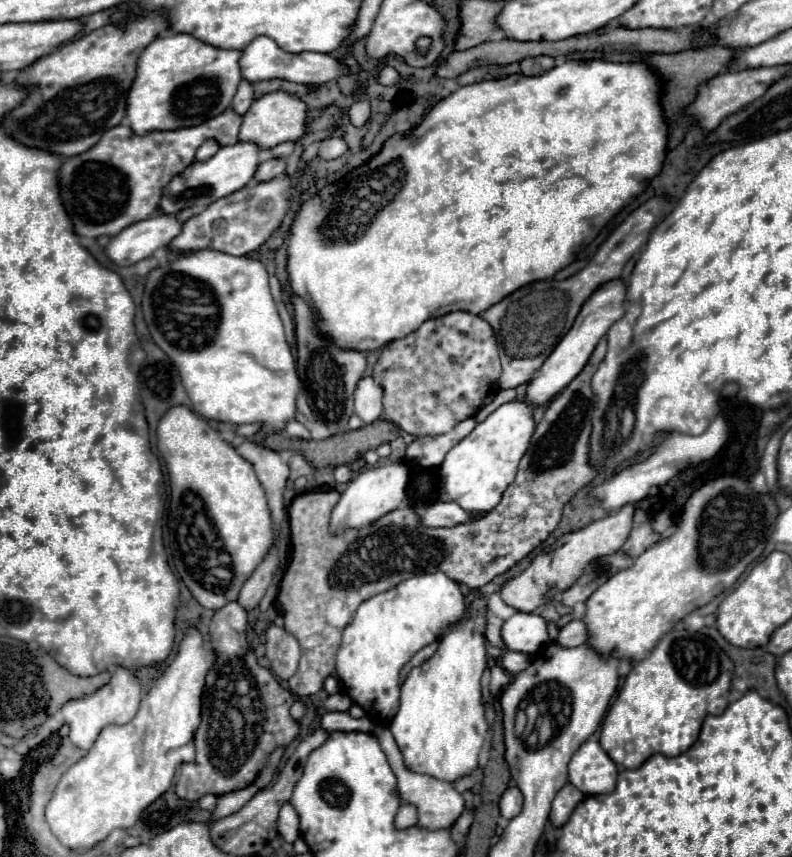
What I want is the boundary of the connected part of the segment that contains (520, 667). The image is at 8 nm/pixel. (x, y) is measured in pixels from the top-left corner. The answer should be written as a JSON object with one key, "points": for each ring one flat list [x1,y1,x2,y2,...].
{"points":[[508,651,508,653,502,657,502,667,504,667,508,673,512,673,512,675,524,671,528,665,530,665,530,657,528,657,526,653]]}

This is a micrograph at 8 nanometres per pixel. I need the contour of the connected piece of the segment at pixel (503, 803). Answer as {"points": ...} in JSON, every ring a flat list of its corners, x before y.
{"points":[[518,787,506,789,502,799,500,799,500,813,502,813,502,817,506,817,506,819,516,817,520,813,520,809,522,809,522,801,524,799,522,799,522,793,520,793]]}

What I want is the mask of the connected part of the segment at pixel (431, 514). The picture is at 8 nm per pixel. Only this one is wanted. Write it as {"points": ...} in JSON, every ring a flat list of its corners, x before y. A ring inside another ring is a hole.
{"points":[[438,501,424,509,422,523,430,527,454,527,466,523,470,517,476,517,476,513,470,513,452,501]]}

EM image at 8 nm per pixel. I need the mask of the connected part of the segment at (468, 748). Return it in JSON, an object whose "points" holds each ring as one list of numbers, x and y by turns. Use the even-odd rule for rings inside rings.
{"points":[[486,599,470,603,470,617,452,625,440,639,440,647,422,667,408,673,400,691,400,709,390,731,414,773,456,783,480,767,480,751,490,733,482,703,482,673,486,669,484,647]]}

